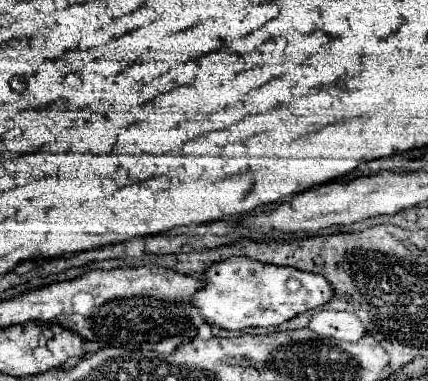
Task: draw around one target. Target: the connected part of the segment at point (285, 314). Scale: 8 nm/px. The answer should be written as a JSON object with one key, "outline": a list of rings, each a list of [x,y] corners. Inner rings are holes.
{"outline":[[[233,256],[211,264],[199,280],[205,282],[205,286],[191,296],[191,304],[201,312],[209,326],[219,326],[223,330],[279,326],[305,310],[325,304],[333,296],[333,288],[329,288],[329,282],[319,274],[291,266],[265,264],[247,256]]]}

